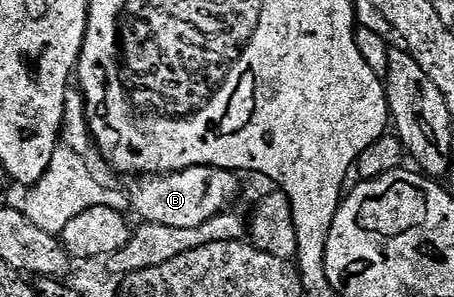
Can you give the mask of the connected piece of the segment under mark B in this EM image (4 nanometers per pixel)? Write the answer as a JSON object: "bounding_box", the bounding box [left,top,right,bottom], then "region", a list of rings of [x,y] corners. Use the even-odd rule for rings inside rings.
{"bounding_box":[129,166,239,228],"region":[[[198,166],[176,174],[139,176],[129,187],[131,210],[139,213],[144,223],[155,222],[169,228],[197,228],[230,207],[227,205],[239,194],[239,178],[236,171],[216,166]]]}

